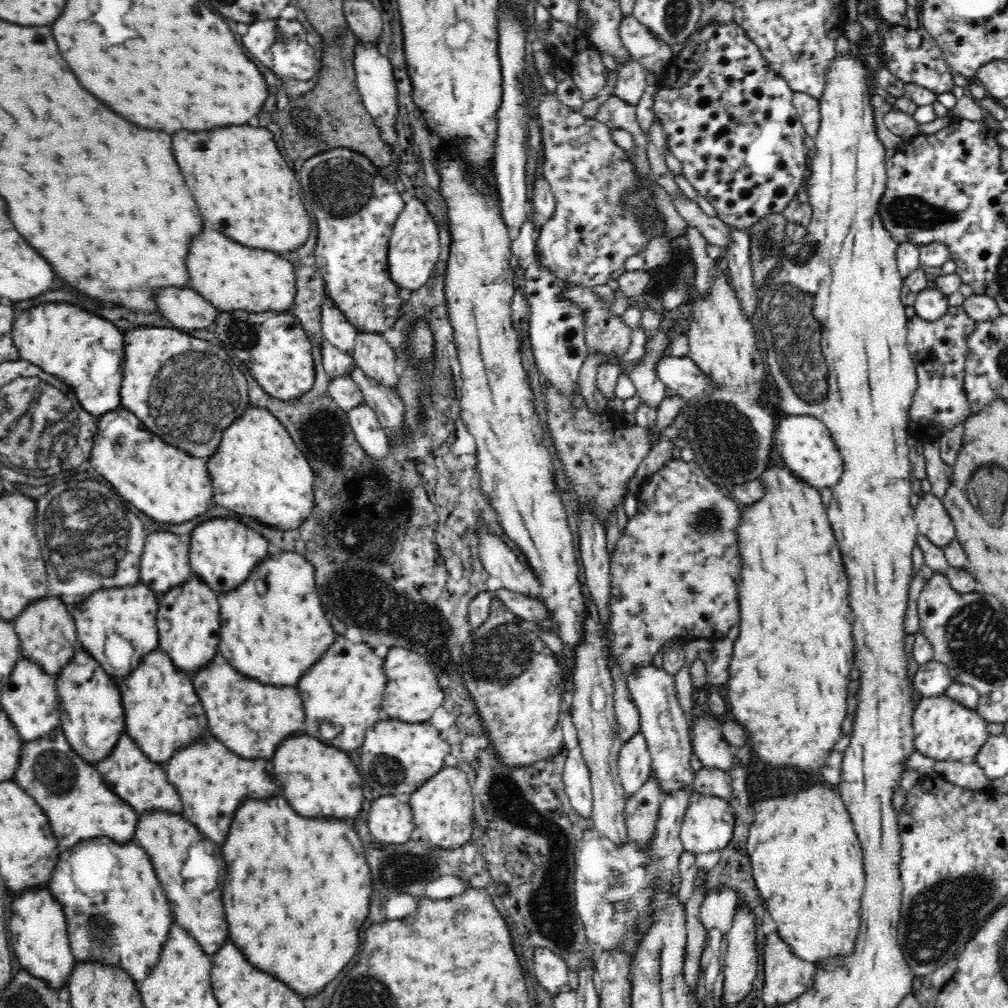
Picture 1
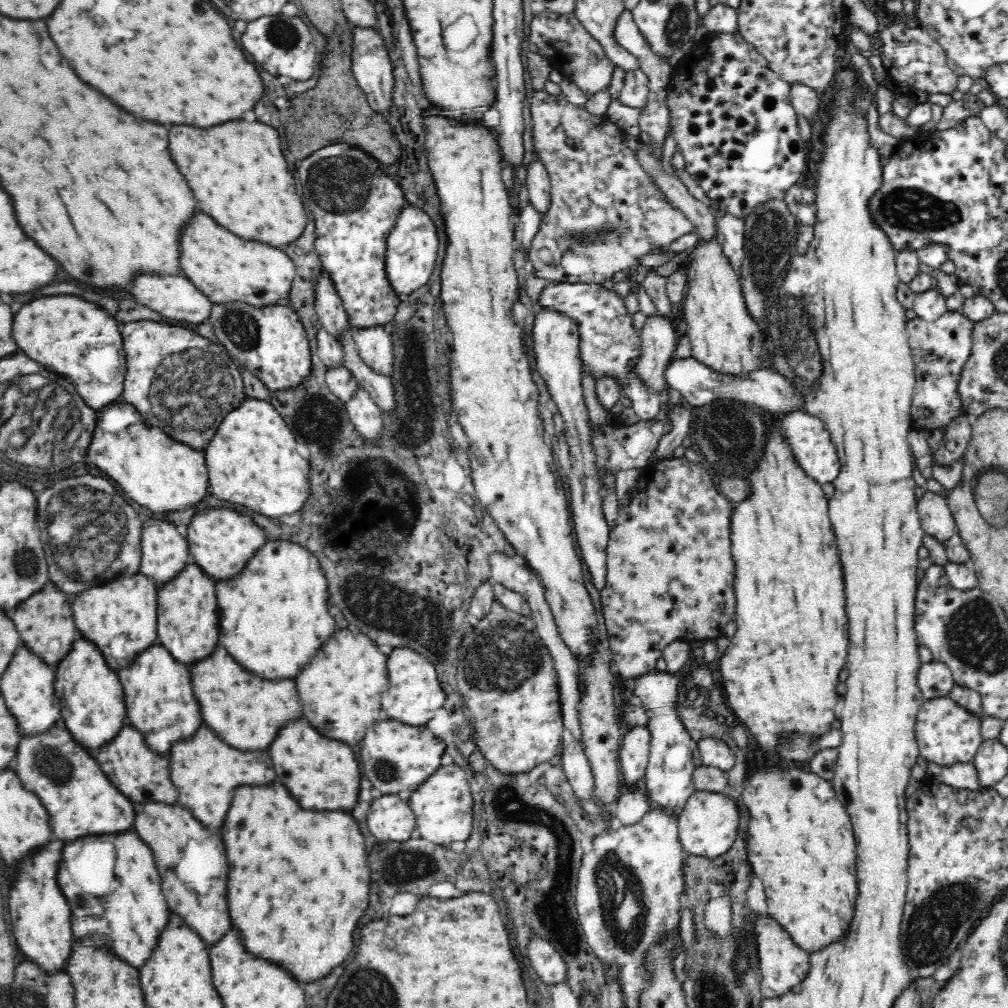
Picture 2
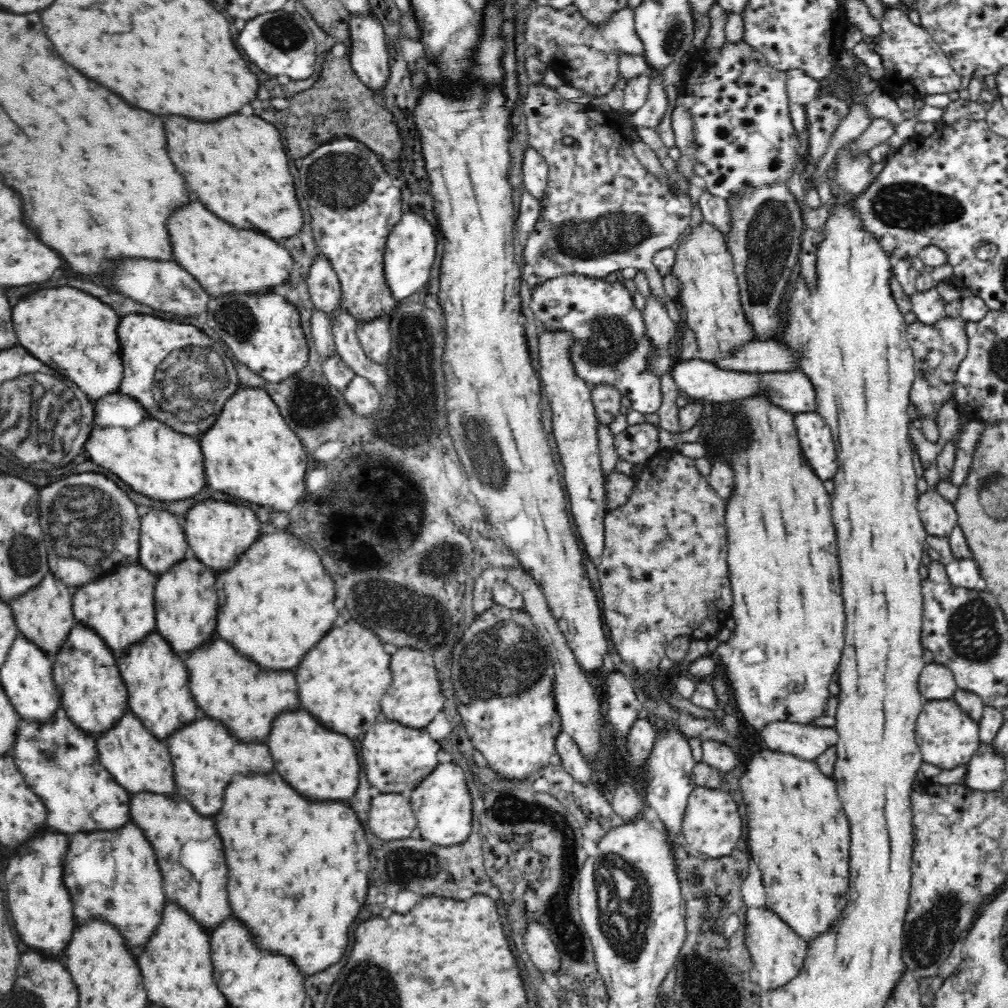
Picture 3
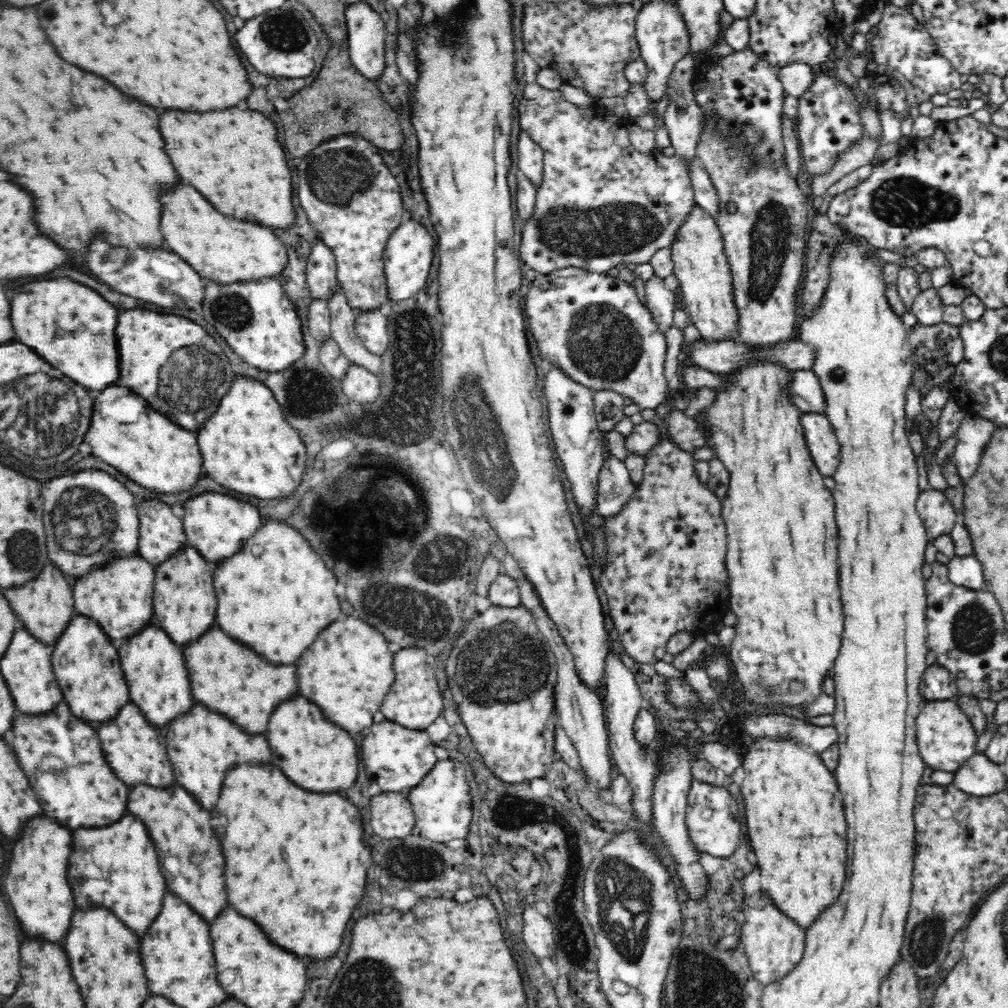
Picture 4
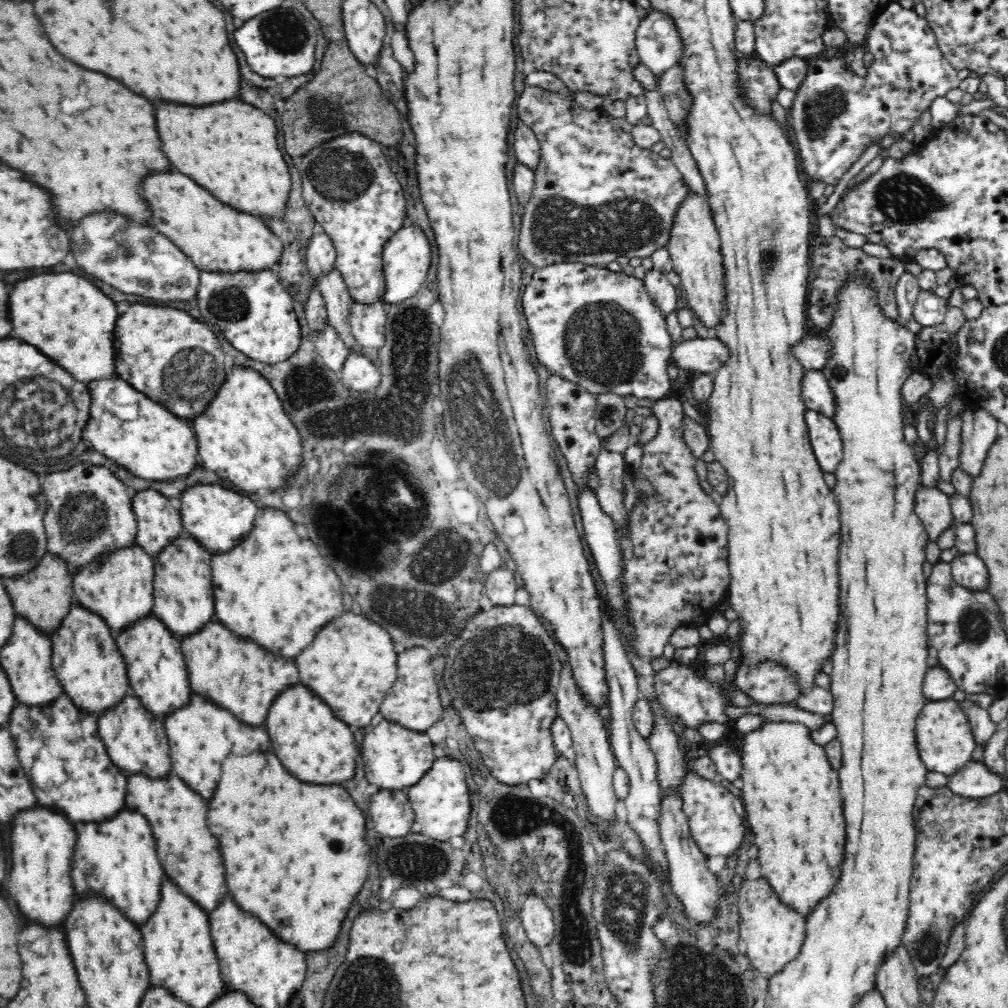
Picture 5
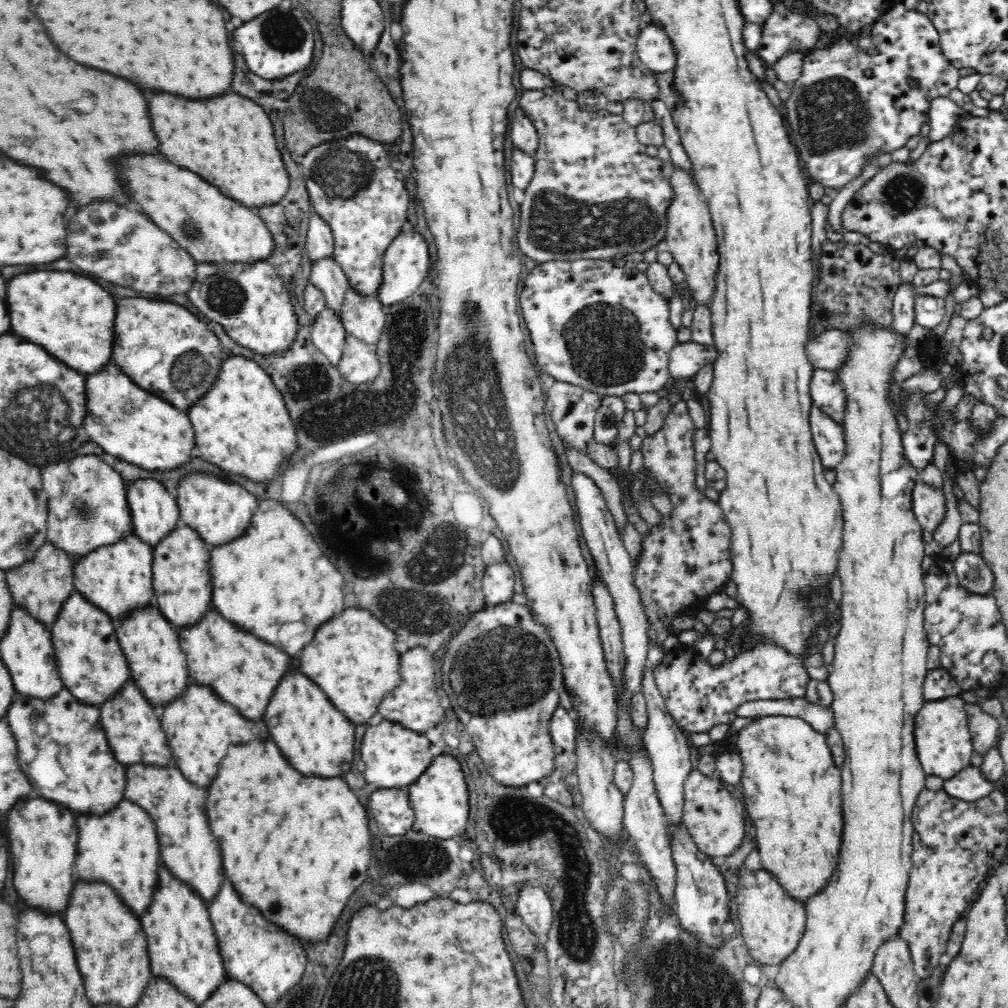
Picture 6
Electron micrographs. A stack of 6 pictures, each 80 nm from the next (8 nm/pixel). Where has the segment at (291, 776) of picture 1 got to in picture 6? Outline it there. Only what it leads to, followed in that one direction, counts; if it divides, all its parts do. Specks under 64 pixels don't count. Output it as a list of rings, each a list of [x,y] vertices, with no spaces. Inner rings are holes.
[[[298,670],[288,674],[272,696],[266,710],[266,724],[272,740],[286,760],[304,776],[334,778],[350,772],[354,756],[354,726],[330,704],[326,693]]]

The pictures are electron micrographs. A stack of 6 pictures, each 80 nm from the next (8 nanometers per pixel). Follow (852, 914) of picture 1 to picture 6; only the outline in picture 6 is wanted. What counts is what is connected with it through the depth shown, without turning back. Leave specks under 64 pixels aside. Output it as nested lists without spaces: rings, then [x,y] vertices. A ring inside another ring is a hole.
[[[765,716],[753,719],[746,728],[739,730],[737,745],[743,764],[744,805],[756,829],[755,841],[761,868],[773,874],[786,893],[804,905],[811,896],[828,886],[838,866],[844,830],[840,767],[832,759],[824,733],[814,730],[798,717]]]

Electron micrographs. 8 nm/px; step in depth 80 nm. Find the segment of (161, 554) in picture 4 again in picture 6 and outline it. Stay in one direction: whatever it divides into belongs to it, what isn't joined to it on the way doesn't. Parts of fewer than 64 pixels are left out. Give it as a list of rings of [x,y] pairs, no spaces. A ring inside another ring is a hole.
[[[141,479],[128,483],[127,501],[131,510],[133,528],[136,537],[153,548],[180,526],[179,506],[160,482],[155,479]]]

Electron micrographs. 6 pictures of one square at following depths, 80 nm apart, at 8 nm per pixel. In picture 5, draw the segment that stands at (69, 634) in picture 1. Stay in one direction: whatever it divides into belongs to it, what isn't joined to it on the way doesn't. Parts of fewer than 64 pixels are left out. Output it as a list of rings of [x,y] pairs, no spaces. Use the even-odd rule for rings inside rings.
[[[47,553],[40,564],[20,578],[6,578],[4,586],[12,600],[12,606],[18,617],[26,619],[36,627],[40,633],[51,636],[67,617],[75,600],[73,597],[73,578],[75,573],[68,569],[68,565],[60,559]]]

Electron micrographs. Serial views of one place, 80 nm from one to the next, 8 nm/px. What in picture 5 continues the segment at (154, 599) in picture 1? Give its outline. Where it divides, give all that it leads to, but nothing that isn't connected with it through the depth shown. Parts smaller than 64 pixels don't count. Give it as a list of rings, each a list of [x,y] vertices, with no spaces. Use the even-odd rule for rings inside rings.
[[[140,545],[115,550],[96,557],[92,564],[80,568],[73,578],[73,597],[81,608],[102,617],[112,634],[129,629],[147,617],[153,609],[155,561]]]

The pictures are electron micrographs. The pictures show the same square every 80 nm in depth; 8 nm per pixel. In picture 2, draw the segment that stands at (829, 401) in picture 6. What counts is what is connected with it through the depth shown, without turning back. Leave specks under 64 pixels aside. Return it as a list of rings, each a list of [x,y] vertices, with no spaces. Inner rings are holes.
[[[691,356],[690,358],[674,358],[671,362],[668,362],[664,377],[667,386],[678,390],[682,395],[682,399],[694,407],[711,404],[720,398],[728,398],[748,403],[760,410],[768,410],[771,413],[788,414],[798,411],[803,404],[802,391],[796,391],[796,386],[792,381],[788,381],[773,370],[765,368],[748,374],[746,378],[734,378],[709,370],[708,366],[697,362]]]

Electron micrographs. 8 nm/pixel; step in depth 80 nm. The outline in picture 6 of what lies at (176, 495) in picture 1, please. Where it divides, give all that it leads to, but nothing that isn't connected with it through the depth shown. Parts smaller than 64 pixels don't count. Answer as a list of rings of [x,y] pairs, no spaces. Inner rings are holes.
[[[108,364],[100,374],[86,378],[88,412],[84,420],[86,434],[106,454],[126,461],[143,471],[167,473],[188,464],[195,446],[195,432],[189,416],[140,390],[118,366]]]

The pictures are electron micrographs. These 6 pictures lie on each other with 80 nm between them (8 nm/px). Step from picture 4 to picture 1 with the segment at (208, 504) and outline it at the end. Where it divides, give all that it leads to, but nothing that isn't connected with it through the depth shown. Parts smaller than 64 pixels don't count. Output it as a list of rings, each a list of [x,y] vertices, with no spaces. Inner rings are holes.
[[[210,519],[198,525],[191,534],[189,561],[192,572],[218,594],[237,589],[240,582],[262,559],[268,556],[268,541],[252,528],[232,519]]]

